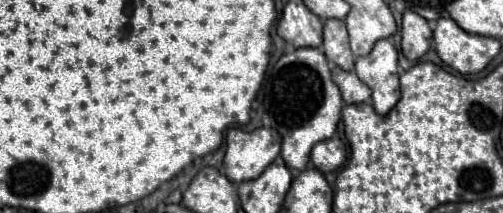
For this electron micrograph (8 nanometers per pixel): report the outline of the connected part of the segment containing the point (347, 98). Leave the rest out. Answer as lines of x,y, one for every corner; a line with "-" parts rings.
335,66
333,68
333,82
339,86
345,104
359,104
359,102
367,102
371,98
369,86
363,84
355,72
347,72
347,70

